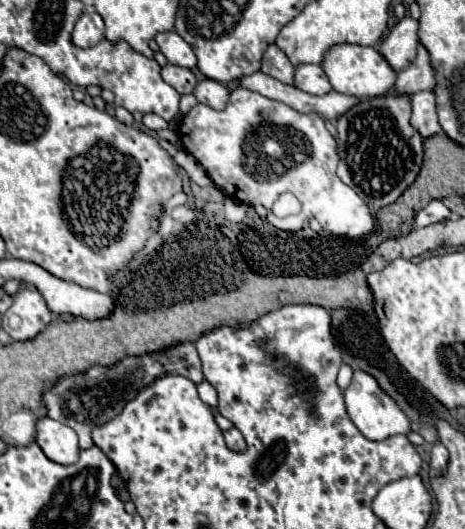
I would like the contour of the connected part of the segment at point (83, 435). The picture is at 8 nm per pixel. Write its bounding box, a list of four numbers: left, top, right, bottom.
[42,341,204,449]

